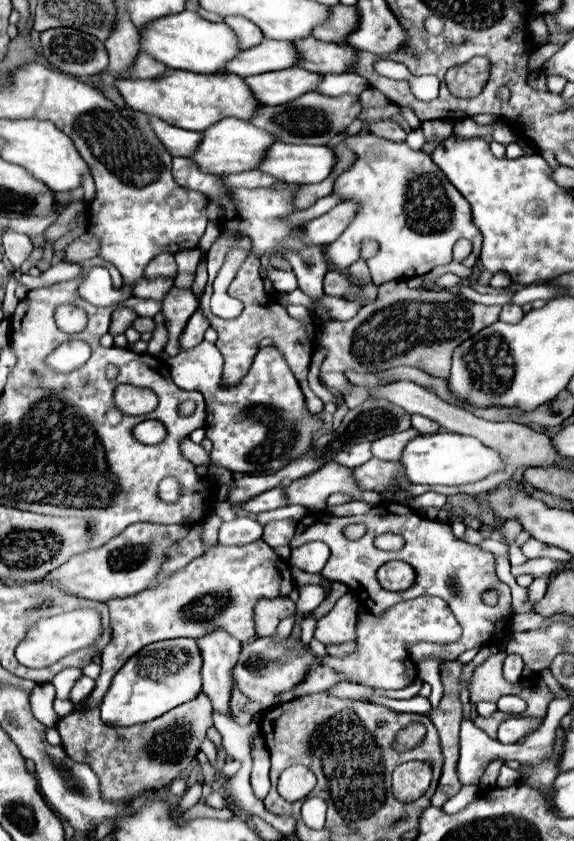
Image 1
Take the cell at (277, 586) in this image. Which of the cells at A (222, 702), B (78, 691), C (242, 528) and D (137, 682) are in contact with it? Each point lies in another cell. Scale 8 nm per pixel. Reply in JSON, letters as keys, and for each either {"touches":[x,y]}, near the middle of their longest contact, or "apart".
{"A":{"touches":[222,630]},"B":{"touches":[92,691]},"C":{"touches":[238,545]},"D":{"touches":[136,653]}}

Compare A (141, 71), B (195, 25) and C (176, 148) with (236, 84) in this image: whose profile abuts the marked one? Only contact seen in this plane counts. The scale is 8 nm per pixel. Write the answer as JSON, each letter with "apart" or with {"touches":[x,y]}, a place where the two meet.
{"A":{"touches":[150,78]},"B":{"touches":[194,71]},"C":{"touches":[176,126]}}

